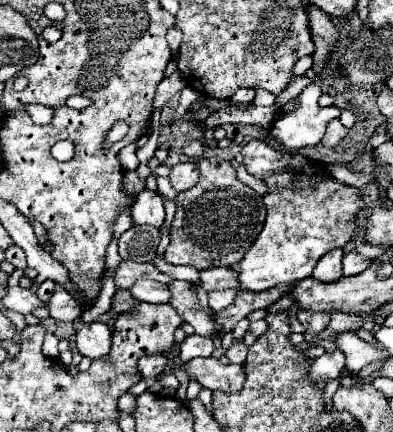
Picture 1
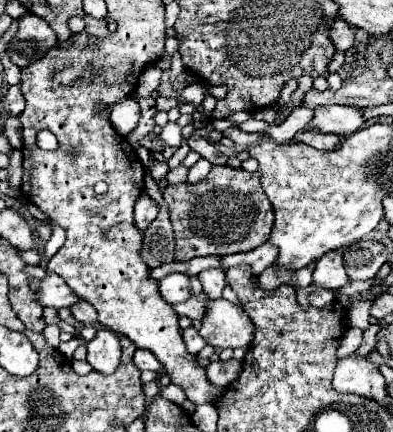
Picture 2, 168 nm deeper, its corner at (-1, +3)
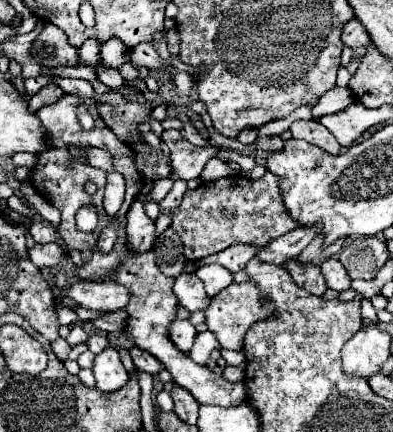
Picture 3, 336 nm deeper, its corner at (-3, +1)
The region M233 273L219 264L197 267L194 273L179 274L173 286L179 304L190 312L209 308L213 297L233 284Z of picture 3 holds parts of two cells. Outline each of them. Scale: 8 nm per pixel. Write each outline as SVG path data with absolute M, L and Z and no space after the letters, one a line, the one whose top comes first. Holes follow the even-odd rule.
M206 264L197 267L195 275L203 282L210 297L217 296L223 289L233 284L233 273L219 264Z
M195 272L179 274L173 286L173 292L179 304L190 312L205 310L211 304L212 297L206 292L203 282Z

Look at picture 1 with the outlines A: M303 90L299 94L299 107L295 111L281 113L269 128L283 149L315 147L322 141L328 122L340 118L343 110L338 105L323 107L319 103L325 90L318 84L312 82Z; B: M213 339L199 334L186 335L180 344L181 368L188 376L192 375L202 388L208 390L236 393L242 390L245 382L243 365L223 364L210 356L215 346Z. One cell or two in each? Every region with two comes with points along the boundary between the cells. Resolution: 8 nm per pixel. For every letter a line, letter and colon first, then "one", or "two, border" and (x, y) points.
A: one
B: two, border (209, 356), (193, 357), (182, 363)

